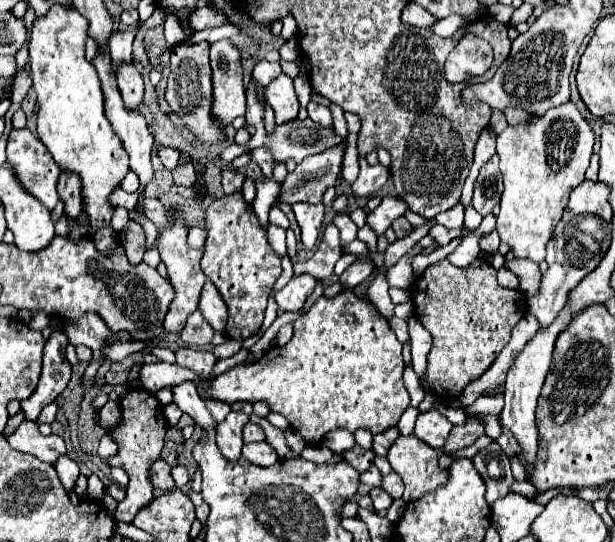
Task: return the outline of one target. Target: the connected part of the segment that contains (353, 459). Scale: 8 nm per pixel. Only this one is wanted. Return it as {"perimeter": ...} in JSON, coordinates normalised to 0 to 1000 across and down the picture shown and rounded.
{"perimeter":[[[577,823],[574,830],[561,834],[558,845],[561,845],[561,852],[567,852],[580,871],[590,875],[593,867],[600,867],[600,863],[607,860],[610,838],[607,838],[607,830],[590,830],[587,823]]]}

